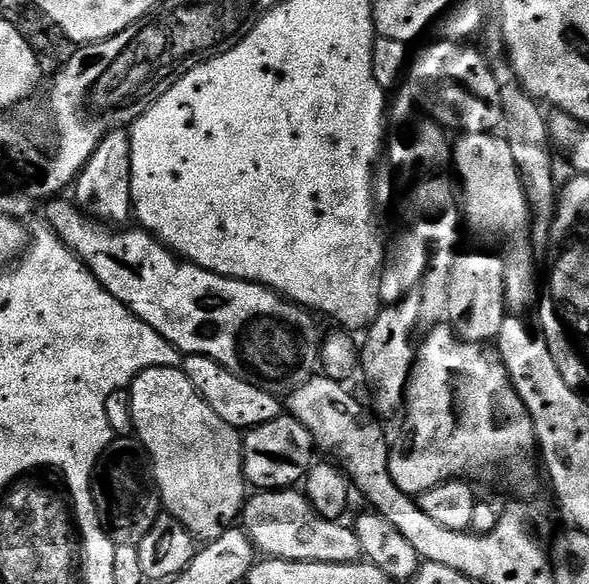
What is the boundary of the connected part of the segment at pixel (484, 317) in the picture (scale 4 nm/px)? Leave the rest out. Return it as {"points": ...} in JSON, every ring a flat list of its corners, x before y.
{"points":[[464,252,452,261,448,286,447,323,456,335,468,344,487,345,502,330,504,311,504,264,499,255]]}

